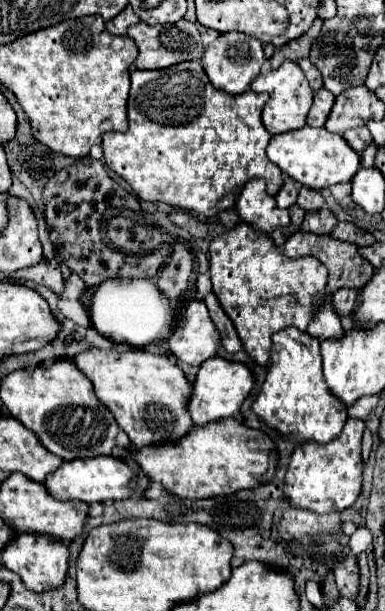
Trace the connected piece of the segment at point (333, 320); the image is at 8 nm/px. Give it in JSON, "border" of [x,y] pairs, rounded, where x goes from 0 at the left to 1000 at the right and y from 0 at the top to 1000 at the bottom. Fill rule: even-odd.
{"border":[[[855,484],[844,488],[844,498],[834,498],[823,517],[808,524],[797,543],[803,543],[803,550],[823,553],[829,560],[839,560],[839,556],[870,556],[870,553],[886,553],[891,550],[886,524],[865,511],[865,501],[860,501]]]}

